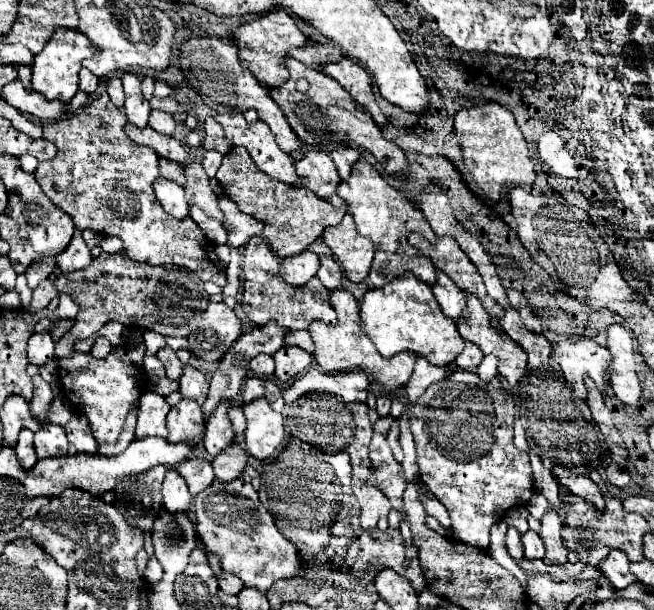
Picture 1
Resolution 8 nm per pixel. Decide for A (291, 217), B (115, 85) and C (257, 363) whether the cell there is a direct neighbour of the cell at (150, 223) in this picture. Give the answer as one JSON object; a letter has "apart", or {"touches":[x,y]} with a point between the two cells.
{"A":"apart","B":{"touches":[111,100]},"C":"apart"}

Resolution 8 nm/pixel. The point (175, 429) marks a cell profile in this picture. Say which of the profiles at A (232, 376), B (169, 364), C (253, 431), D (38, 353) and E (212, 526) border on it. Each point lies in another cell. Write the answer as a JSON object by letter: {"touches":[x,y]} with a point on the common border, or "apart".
{"A":{"touches":[202,412]},"B":"apart","C":"apart","D":"apart","E":"apart"}

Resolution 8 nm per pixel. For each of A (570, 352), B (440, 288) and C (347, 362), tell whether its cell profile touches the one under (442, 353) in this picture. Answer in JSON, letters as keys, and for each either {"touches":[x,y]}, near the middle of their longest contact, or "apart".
{"A":"apart","B":{"touches":[440,306]},"C":{"touches":[374,344]}}

